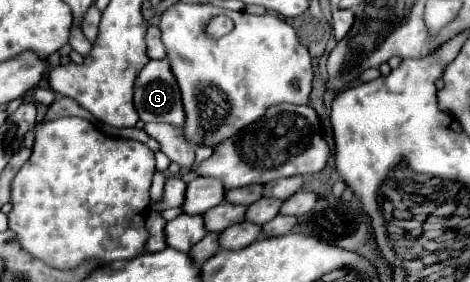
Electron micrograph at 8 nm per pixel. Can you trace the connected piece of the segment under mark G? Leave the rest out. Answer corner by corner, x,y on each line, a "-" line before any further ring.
168,57
150,61
138,75
136,87
134,87
134,105
144,123
158,121
158,123
172,123
172,125
184,125
184,105
182,105
182,95
178,81
170,69

